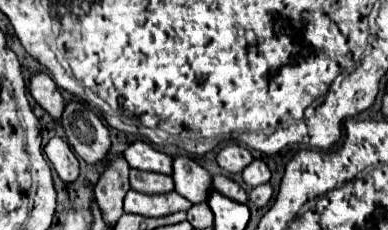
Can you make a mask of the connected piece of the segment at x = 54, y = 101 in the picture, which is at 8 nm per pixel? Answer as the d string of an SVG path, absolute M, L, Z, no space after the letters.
M47 72L31 74L29 92L31 92L31 96L35 98L35 102L39 106L43 106L55 120L59 120L65 100L63 100L57 84L51 80L51 76Z

